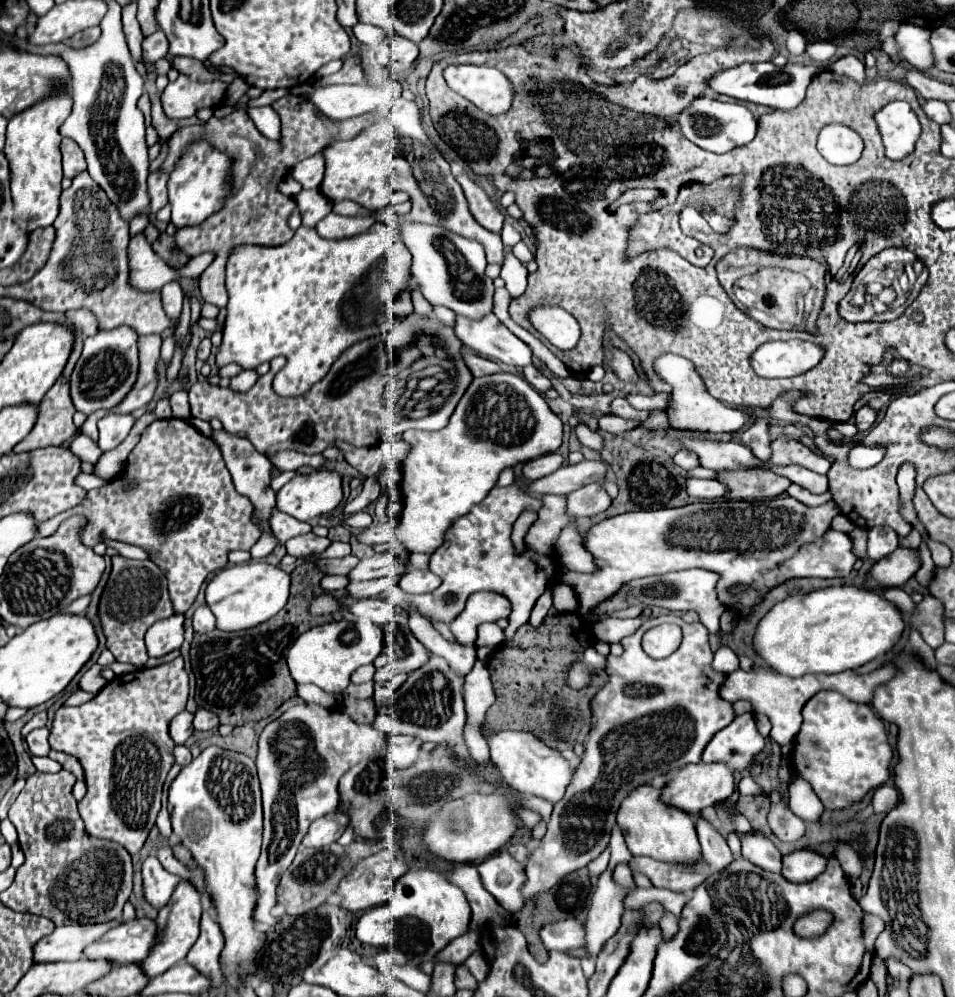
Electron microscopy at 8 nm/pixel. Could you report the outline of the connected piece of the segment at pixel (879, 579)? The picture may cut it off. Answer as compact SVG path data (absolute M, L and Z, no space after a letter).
M898 547L888 557L880 559L870 569L872 585L878 587L900 587L904 585L922 565L920 549L904 549Z

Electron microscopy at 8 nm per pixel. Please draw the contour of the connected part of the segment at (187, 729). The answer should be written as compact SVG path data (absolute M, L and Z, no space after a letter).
M182 711L178 713L172 721L170 721L170 737L174 739L176 745L184 745L186 739L194 733L194 725L192 725L192 713Z

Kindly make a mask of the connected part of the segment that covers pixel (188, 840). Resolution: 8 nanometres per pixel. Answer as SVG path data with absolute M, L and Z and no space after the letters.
M208 747L202 751L200 757L196 757L190 765L186 765L180 775L174 779L170 793L168 793L168 811L172 817L172 829L174 835L180 837L182 845L192 853L194 861L204 871L204 883L206 891L212 897L212 909L214 919L222 929L224 935L224 949L220 953L220 967L226 981L238 981L246 979L256 973L256 957L260 949L266 943L266 933L254 929L254 909L258 901L258 889L256 889L256 861L260 857L260 845L262 845L262 801L260 801L260 785L256 775L254 759L236 753L226 751L220 747Z

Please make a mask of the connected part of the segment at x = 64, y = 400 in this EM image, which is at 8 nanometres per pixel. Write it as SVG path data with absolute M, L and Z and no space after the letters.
M76 341L76 349L64 367L64 373L40 401L40 417L32 429L32 433L16 445L14 453L22 453L28 449L38 449L44 445L62 445L68 443L76 435L76 425L72 417L76 413L74 403L70 399L70 375L80 357L82 341Z

